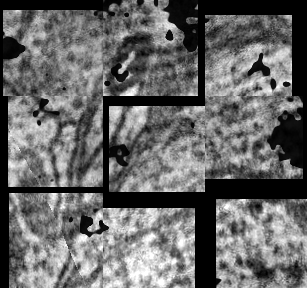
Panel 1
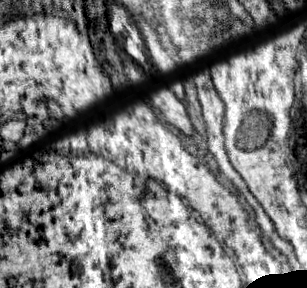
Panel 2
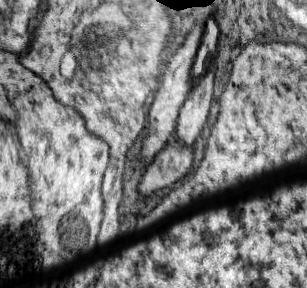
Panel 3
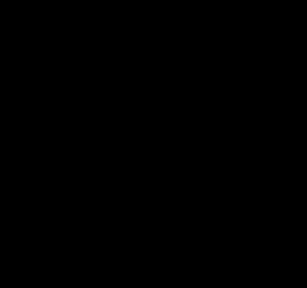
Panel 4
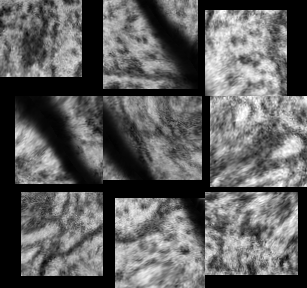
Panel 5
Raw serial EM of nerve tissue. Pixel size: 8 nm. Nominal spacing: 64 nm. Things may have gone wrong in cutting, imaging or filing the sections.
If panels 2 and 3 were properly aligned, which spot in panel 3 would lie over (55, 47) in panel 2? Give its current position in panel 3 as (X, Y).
(263, 81)

